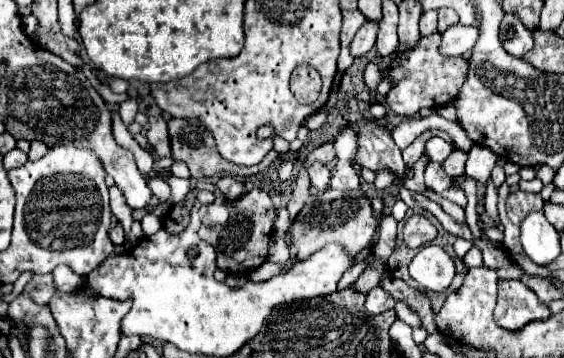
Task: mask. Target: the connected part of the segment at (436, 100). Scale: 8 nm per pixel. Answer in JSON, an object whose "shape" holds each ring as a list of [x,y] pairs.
{"shape":[[[431,33],[421,37],[421,41],[417,41],[413,47],[397,47],[391,63],[385,69],[387,79],[393,81],[393,89],[387,93],[387,105],[393,113],[401,117],[413,117],[423,107],[443,107],[457,97],[467,77],[467,59],[439,53],[439,43],[441,33]]]}

